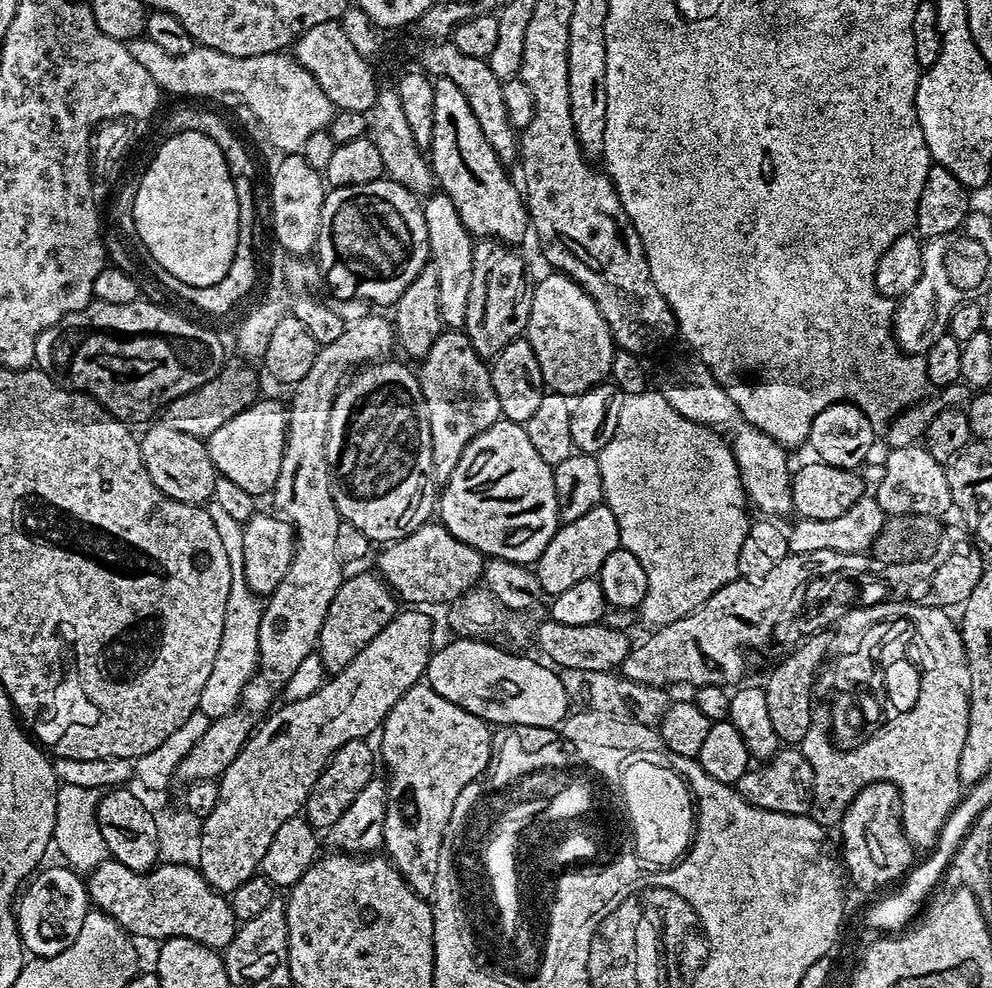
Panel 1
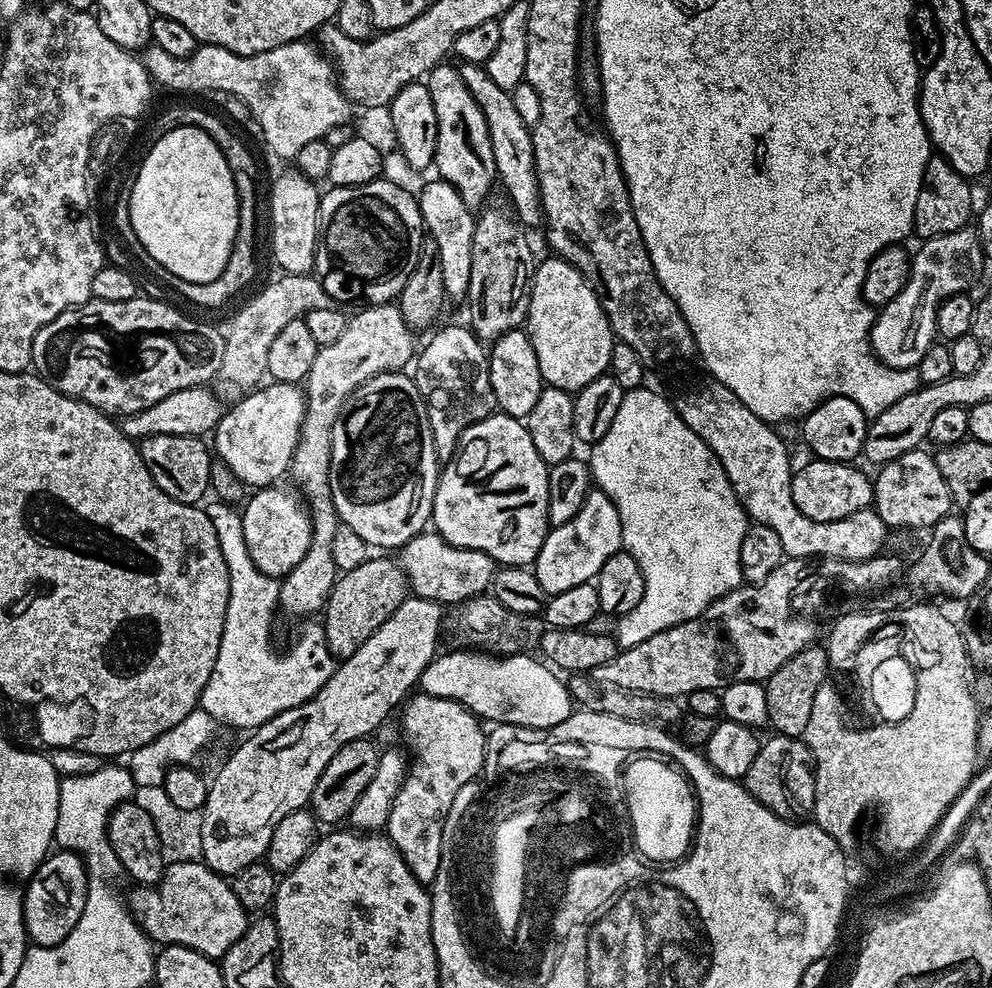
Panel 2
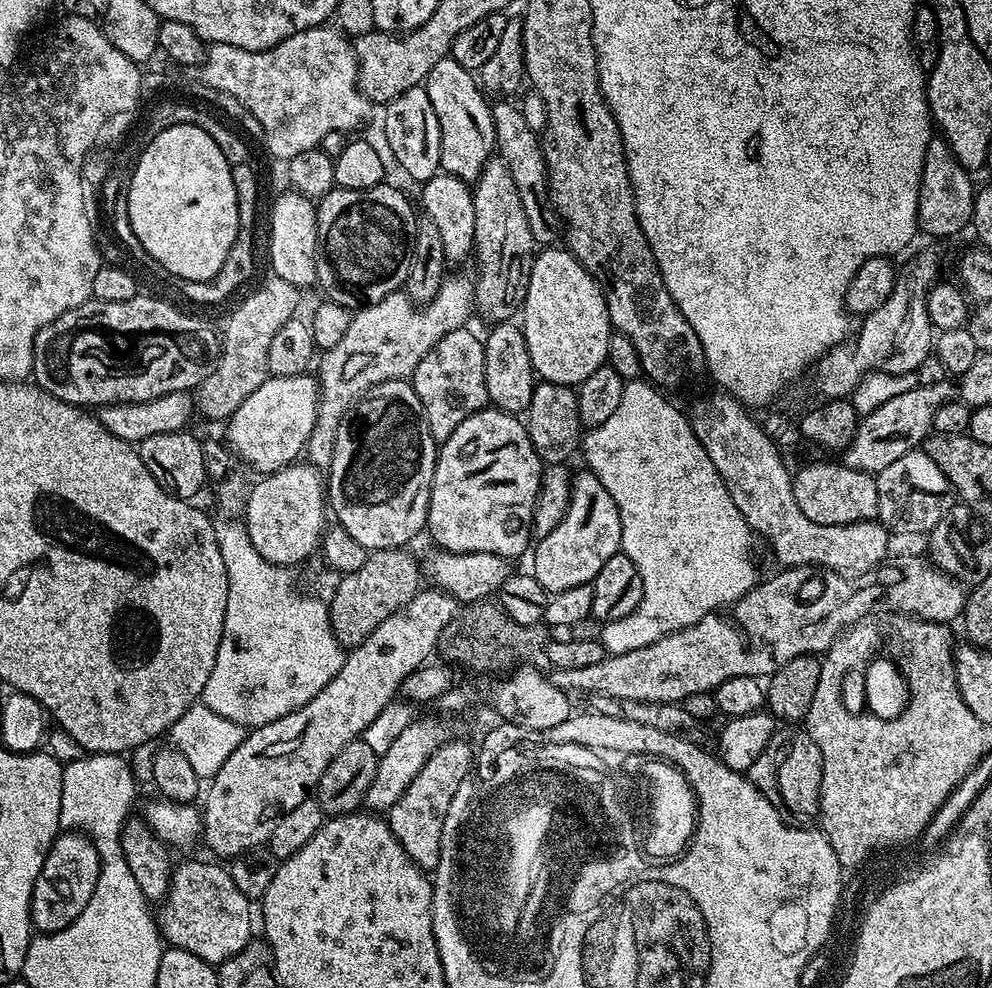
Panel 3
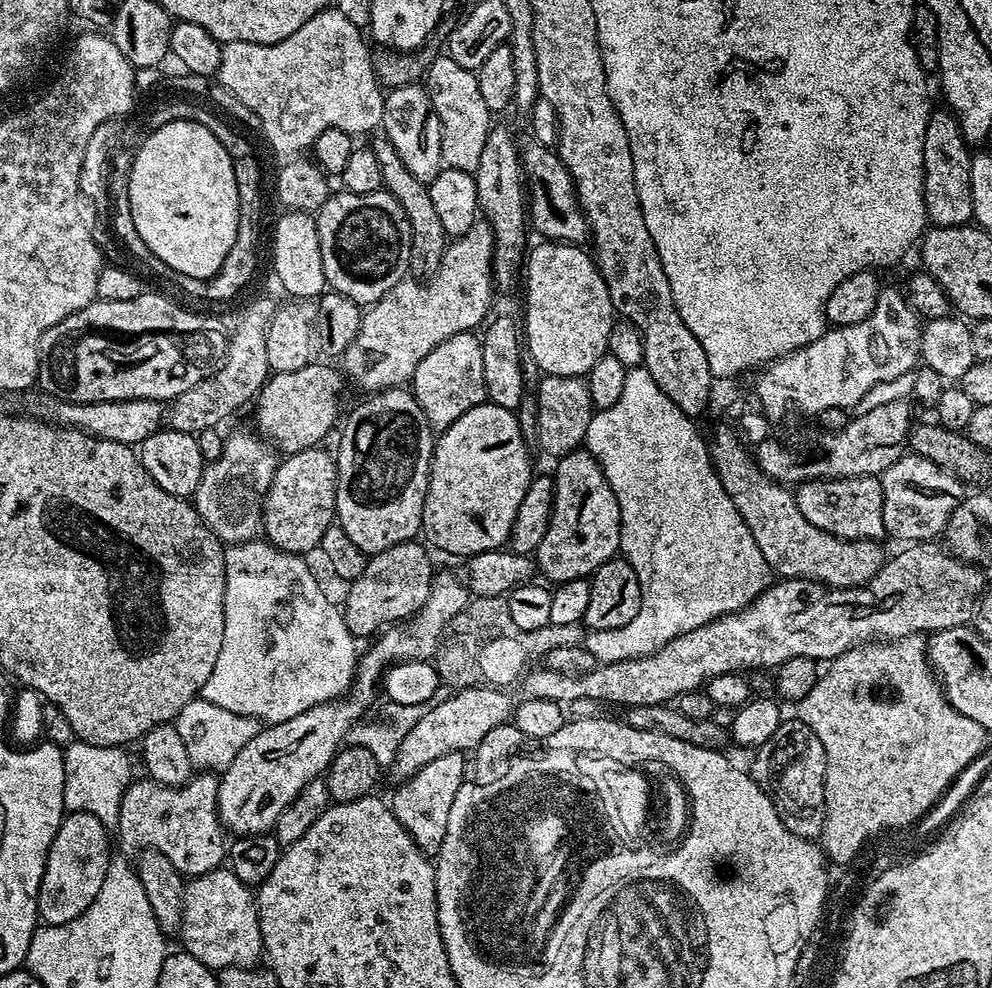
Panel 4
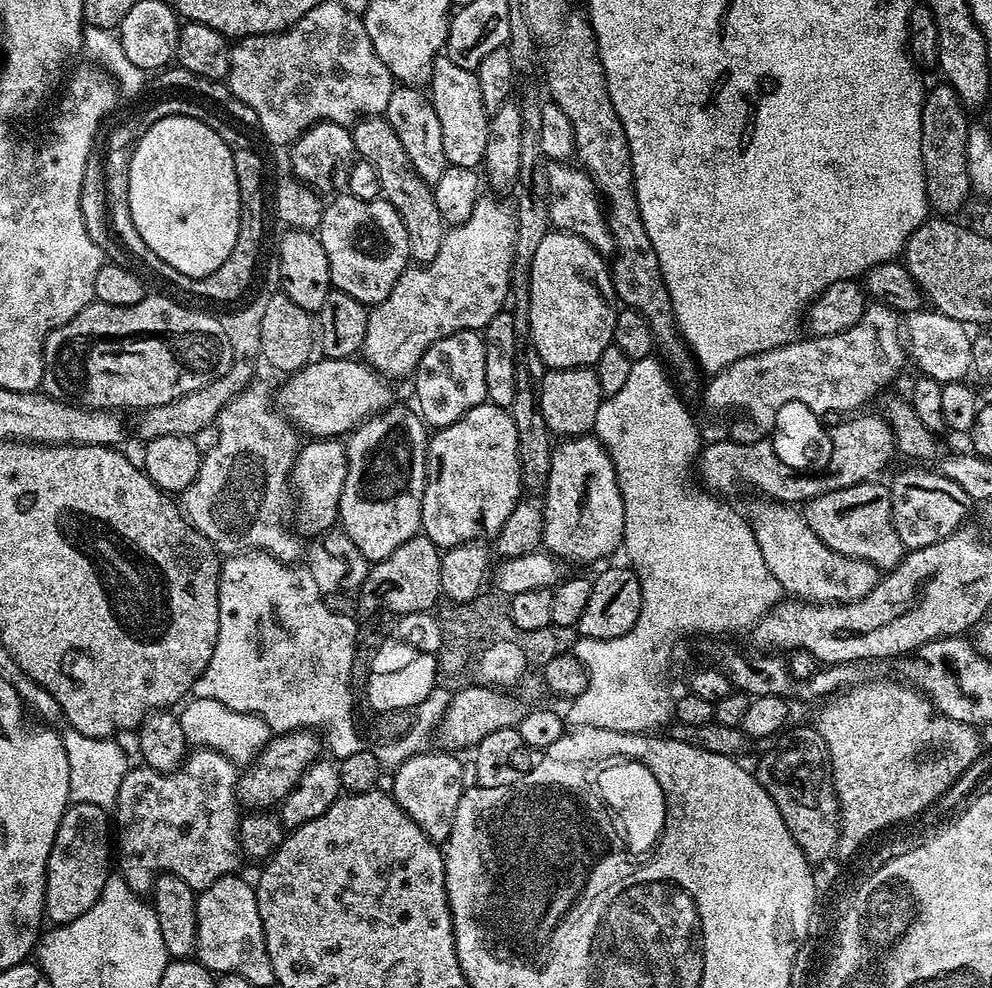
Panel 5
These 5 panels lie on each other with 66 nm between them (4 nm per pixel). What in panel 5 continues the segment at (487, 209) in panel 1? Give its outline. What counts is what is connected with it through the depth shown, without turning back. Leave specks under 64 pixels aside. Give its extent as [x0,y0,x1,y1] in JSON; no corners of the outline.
[430,54,490,169]

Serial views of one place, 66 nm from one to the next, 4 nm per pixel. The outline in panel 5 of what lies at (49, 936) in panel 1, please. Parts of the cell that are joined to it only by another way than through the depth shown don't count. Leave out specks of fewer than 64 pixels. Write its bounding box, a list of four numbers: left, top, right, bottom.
[44,804,114,925]

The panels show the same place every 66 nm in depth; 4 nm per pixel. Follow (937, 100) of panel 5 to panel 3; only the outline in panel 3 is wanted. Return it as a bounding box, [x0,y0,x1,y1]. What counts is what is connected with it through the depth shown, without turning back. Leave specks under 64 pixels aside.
[916,135,976,236]

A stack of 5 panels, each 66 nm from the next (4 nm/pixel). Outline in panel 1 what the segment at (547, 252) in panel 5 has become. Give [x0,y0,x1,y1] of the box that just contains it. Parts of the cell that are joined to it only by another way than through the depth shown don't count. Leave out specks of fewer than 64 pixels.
[526,271,614,398]

